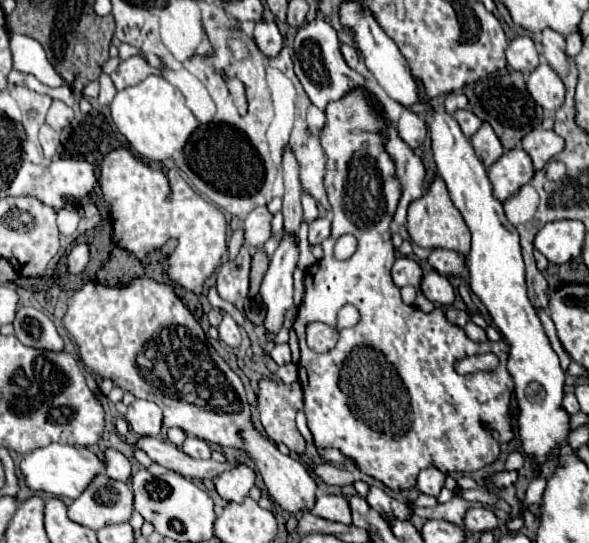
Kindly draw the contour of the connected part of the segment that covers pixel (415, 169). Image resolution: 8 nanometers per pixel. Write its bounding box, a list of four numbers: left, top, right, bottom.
[385,121,425,225]

